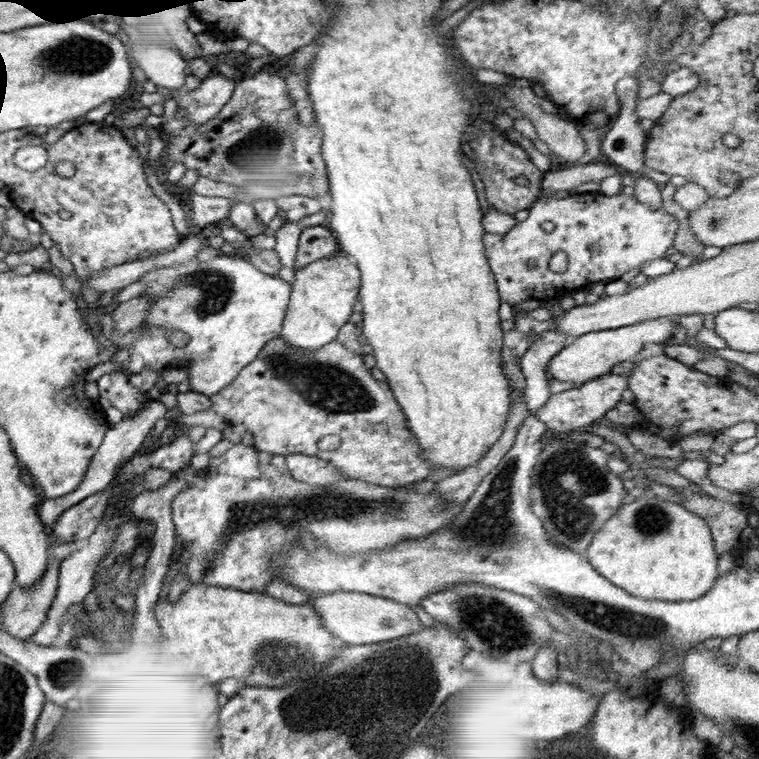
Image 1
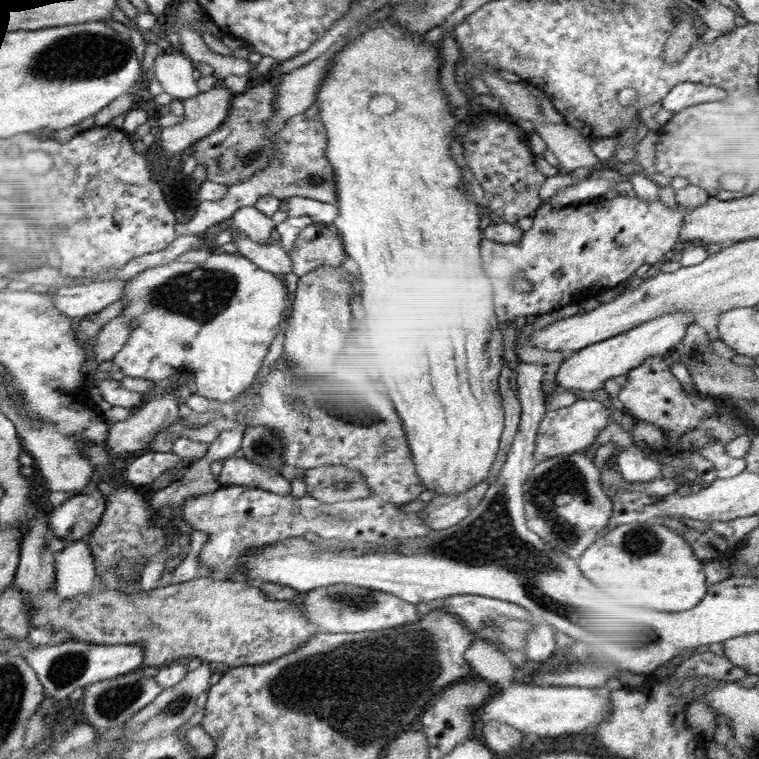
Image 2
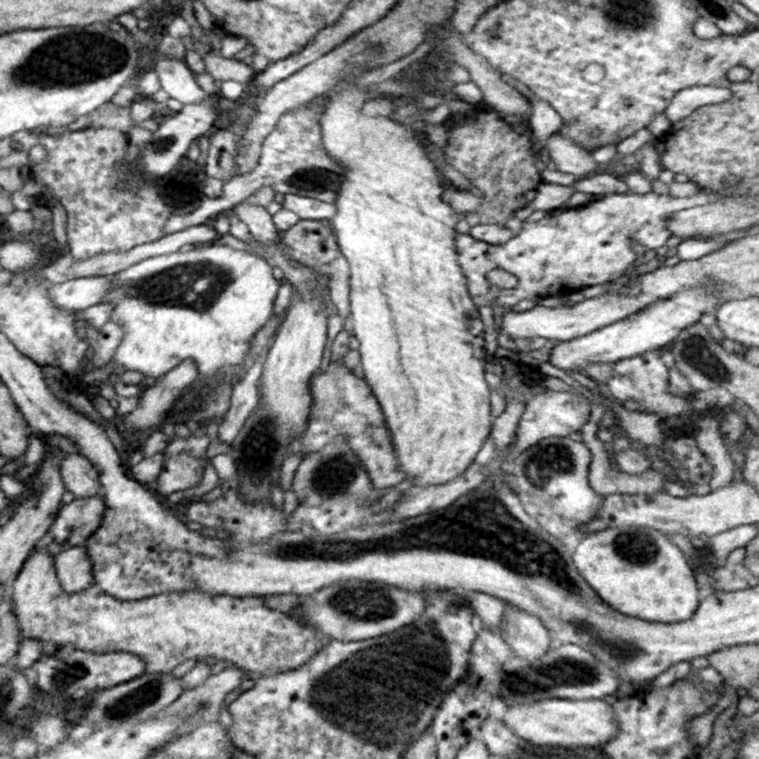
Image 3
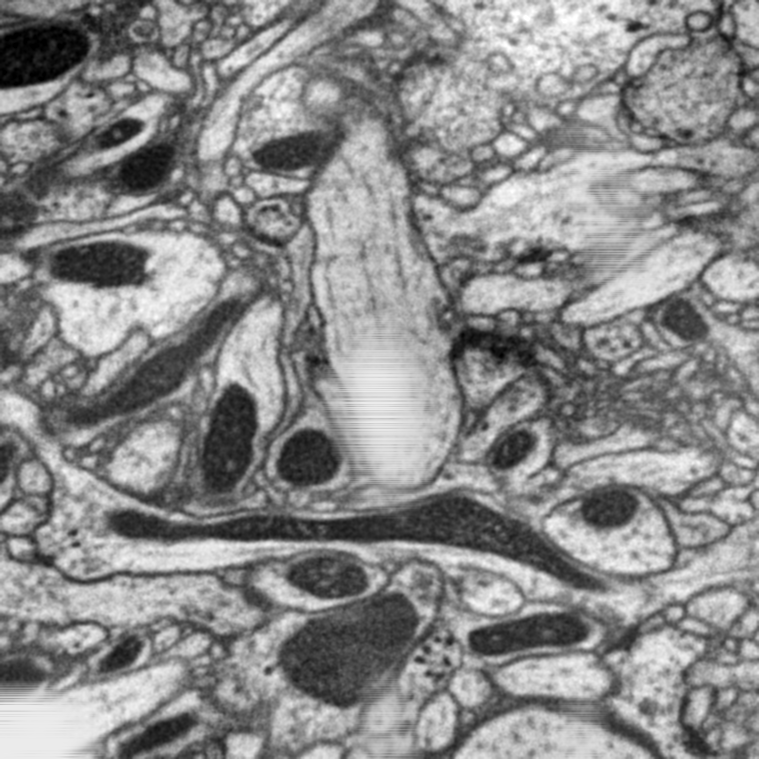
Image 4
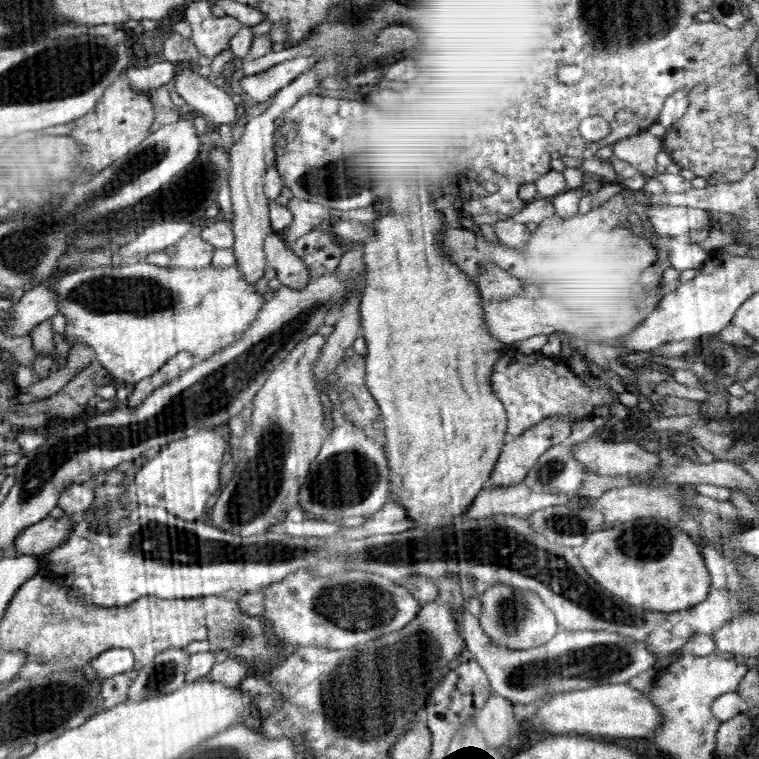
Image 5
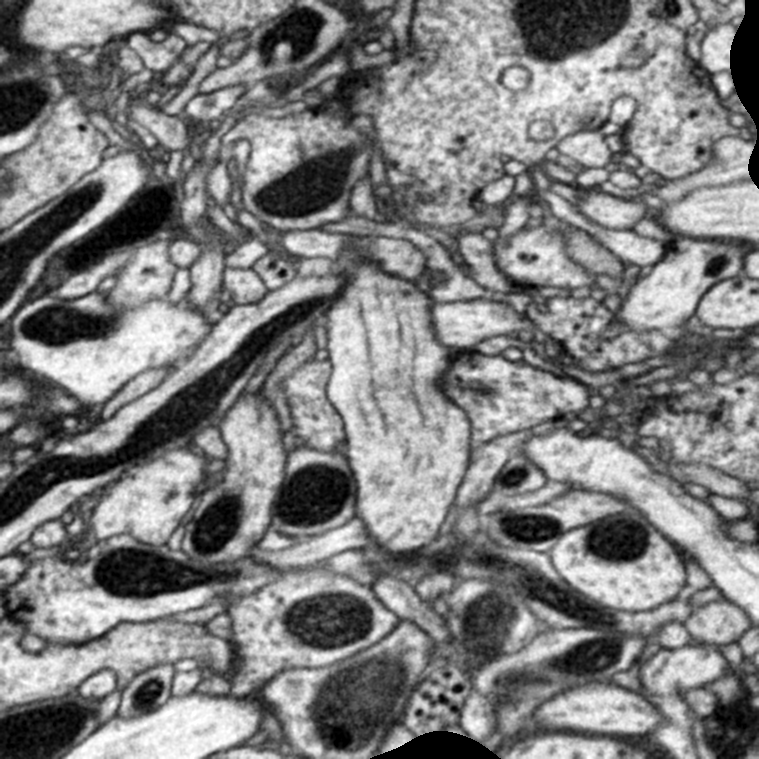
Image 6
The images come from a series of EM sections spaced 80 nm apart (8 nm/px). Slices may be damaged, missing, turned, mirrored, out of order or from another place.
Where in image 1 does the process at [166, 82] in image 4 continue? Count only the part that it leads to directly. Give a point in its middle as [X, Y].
[165, 68]

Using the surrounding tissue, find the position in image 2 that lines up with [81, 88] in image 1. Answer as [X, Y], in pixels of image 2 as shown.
[94, 87]

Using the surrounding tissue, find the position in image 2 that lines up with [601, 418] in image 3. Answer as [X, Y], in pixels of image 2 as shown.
[609, 430]

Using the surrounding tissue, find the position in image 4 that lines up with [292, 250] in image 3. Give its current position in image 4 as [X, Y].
[251, 230]

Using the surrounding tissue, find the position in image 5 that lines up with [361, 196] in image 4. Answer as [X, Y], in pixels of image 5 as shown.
[406, 228]

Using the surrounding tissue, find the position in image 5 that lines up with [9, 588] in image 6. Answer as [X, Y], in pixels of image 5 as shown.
[35, 556]

